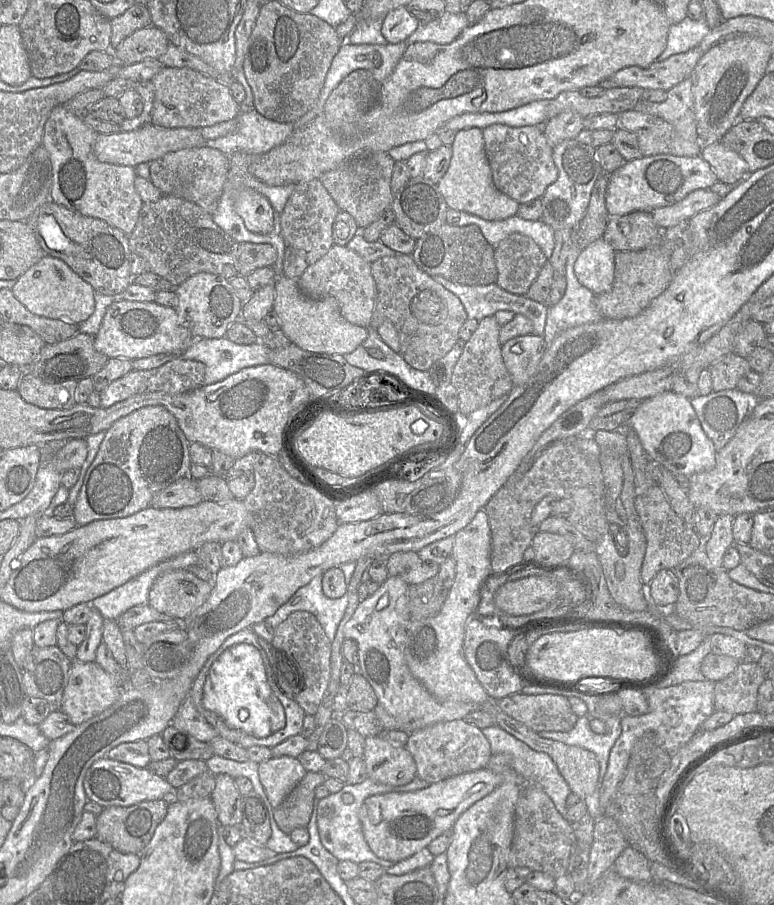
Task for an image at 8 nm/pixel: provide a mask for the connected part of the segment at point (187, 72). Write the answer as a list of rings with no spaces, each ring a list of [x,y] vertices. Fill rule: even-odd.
[[[163,67],[150,82],[154,86],[154,103],[151,113],[151,123],[163,128],[204,128],[235,118],[239,112],[239,104],[230,94],[229,86],[215,79],[194,71],[190,68]]]

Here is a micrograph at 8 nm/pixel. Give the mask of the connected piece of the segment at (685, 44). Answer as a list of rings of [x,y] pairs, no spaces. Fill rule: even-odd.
[[[686,16],[678,24],[670,26],[666,48],[656,61],[663,61],[671,55],[696,47],[710,30],[705,20],[694,21]]]

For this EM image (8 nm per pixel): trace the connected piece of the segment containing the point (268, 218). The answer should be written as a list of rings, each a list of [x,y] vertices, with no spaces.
[[[250,188],[241,190],[236,196],[234,207],[250,232],[266,234],[272,230],[274,210],[261,193]]]

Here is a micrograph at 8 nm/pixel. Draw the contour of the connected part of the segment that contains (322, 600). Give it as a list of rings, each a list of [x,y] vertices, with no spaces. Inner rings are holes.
[[[315,576],[308,584],[299,588],[293,596],[270,617],[264,621],[273,628],[282,623],[295,611],[312,613],[323,627],[328,639],[332,642],[348,605],[345,593],[340,598],[328,598],[322,590],[322,576]]]

